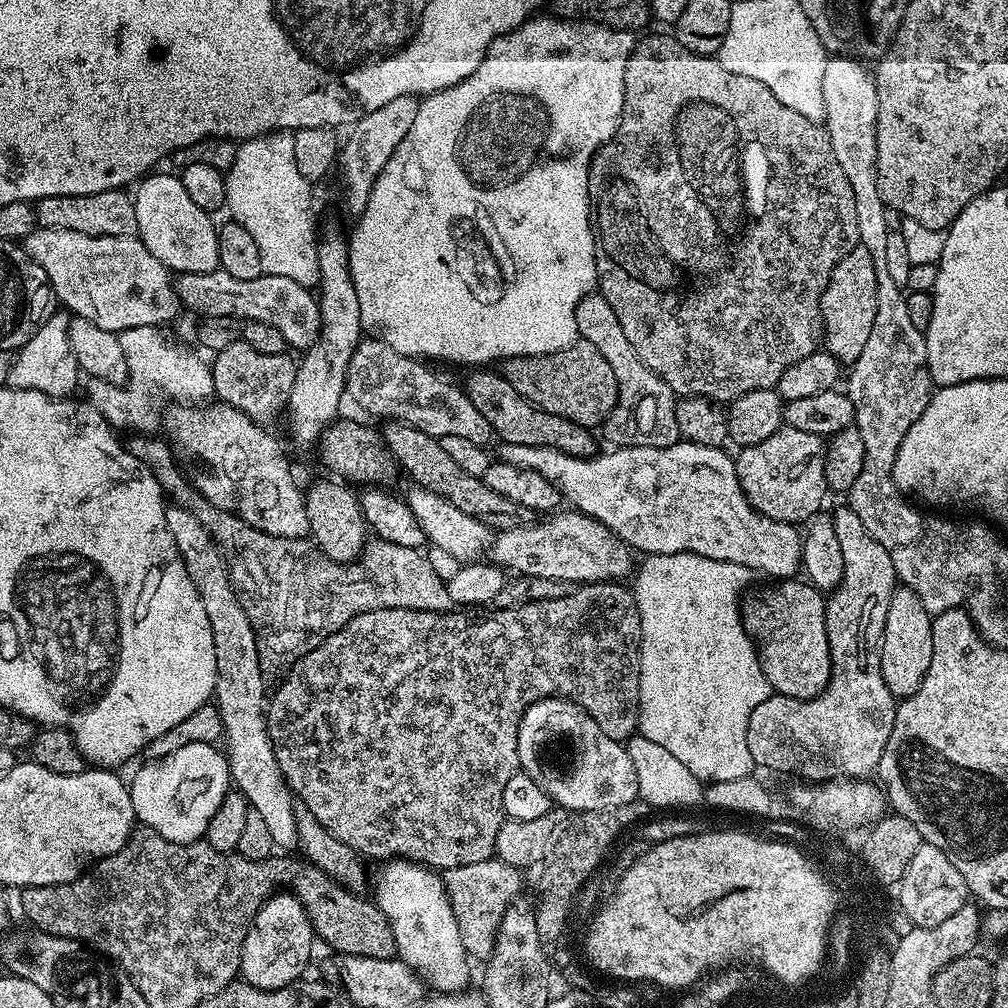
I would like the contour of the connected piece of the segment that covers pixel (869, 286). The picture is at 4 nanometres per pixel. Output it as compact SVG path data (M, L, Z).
M857 246L850 250L834 266L834 270L828 279L826 290L820 299L820 323L822 325L822 348L829 352L841 365L850 366L862 354L867 340L870 338L870 329L874 326L874 310L878 310L878 290L876 283L878 278L874 275L874 258L870 258L870 250Z

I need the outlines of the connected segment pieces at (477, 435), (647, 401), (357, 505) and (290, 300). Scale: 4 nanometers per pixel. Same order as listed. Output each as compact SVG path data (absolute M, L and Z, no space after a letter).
M371 338L361 339L360 345L354 350L354 358L350 358L350 366L348 367L348 382L346 385L347 395L352 396L352 400L357 404L360 408L365 408L366 411L369 412L372 416L384 416L383 418L387 418L388 420L401 420L403 424L409 424L410 426L414 426L418 430L422 430L426 434L430 434L434 437L441 436L453 436L454 438L470 438L470 442L474 442L475 444L479 444L481 446L487 445L489 442L488 436L491 437L493 435L492 427L486 422L486 418L482 418L482 414L478 414L478 410L474 410L474 402L470 402L470 398L464 393L463 387L451 384L448 380L443 380L440 376L435 376L434 373L431 372L430 369L427 368L427 363L421 362L415 356L407 356L406 354L398 354L398 350L394 350L390 346L386 346L386 342L382 342L381 340L373 340Z
M599 294L583 296L576 307L576 331L579 339L598 346L598 351L606 362L610 362L610 370L614 370L614 378L618 382L618 398L610 415L602 425L602 433L609 440L609 445L617 448L633 448L634 446L650 446L665 448L680 443L682 437L678 430L676 417L677 395L630 346L626 333L622 330L622 322L618 322L618 314L610 310L610 302Z
M328 479L332 480L314 481L304 492L308 531L316 547L321 548L330 559L339 564L350 564L353 560L360 559L370 529L364 522L361 499L351 492L353 489L339 479Z
M217 270L214 272L182 272L175 277L174 283L181 305L187 311L189 308L190 311L197 312L197 317L234 316L241 321L266 322L268 326L274 326L278 330L278 334L282 334L284 343L289 349L307 350L320 333L320 306L317 297L309 289L290 278L263 275L258 278L243 280L242 278L233 278L230 274Z

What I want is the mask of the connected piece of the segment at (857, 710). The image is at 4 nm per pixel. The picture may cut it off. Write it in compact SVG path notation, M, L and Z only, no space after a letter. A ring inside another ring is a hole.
M841 506L837 512L831 513L831 518L834 522L834 534L838 534L838 542L842 546L842 566L844 569L842 570L842 582L837 586L836 591L827 597L824 605L826 638L830 642L830 662L832 663L828 684L822 690L822 694L818 694L809 700L799 700L798 698L775 694L769 696L766 702L754 706L754 710L748 719L748 725L745 726L745 742L746 746L750 746L753 765L760 767L761 764L762 767L769 768L772 772L789 772L792 776L801 776L804 779L801 781L804 782L866 778L875 773L878 758L882 758L882 750L886 750L886 741L890 739L890 730L894 730L894 714L898 703L897 697L893 696L891 690L886 686L886 682L880 676L880 643L884 637L886 610L890 608L890 598L896 593L898 587L894 562L890 562L890 554L886 554L886 550L882 550L882 542L878 542L874 538L874 534L870 534L870 530L866 530L866 526L862 526L862 518L858 518L858 514L854 514L852 508Z

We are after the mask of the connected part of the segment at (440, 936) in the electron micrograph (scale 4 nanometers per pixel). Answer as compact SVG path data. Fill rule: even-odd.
M392 858L385 864L388 865L381 870L380 881L376 884L374 903L392 924L396 956L431 987L433 984L437 993L463 993L469 987L470 957L464 949L462 934L458 934L458 922L444 889L443 875L414 860Z

